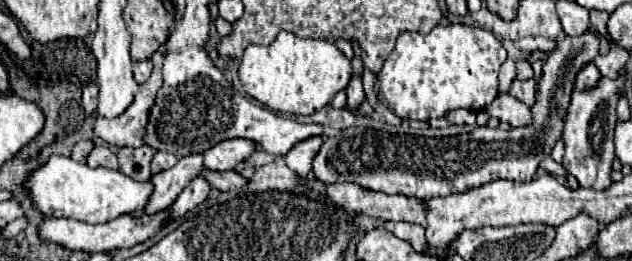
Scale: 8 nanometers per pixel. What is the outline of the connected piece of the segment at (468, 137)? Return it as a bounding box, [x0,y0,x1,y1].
[313,31,601,199]

